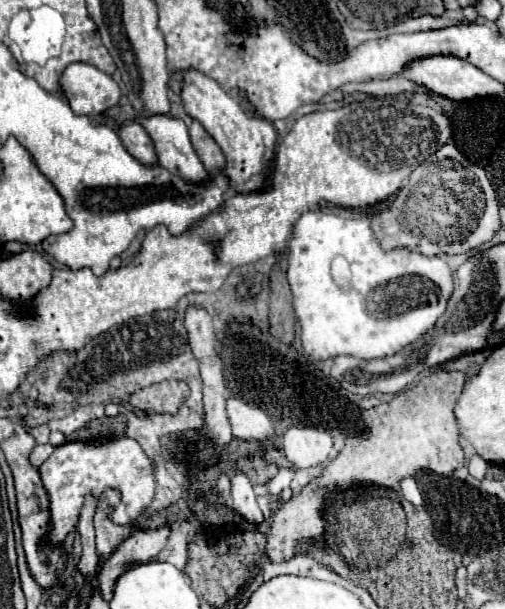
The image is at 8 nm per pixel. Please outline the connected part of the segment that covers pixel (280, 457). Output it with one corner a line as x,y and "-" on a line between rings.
231,397
227,399
227,415
233,435
237,439
261,443
259,451
267,463
273,463
277,467
293,467
291,461
287,461
285,453
277,447
277,437
271,419
259,407
251,407
245,401

